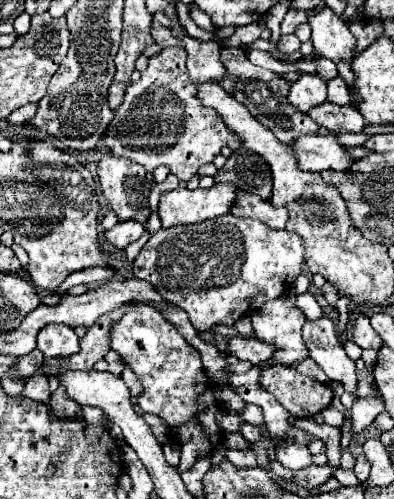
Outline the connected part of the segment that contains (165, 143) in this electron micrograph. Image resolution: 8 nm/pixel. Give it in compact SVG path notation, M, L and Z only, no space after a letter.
M172 46L148 58L148 68L140 74L140 80L130 82L124 90L122 104L118 106L118 110L114 110L114 118L104 136L104 148L108 148L110 154L130 158L132 162L142 164L146 170L154 170L156 166L164 164L170 168L174 176L178 176L184 182L190 180L202 164L214 162L214 158L220 154L224 146L228 146L230 150L238 150L242 146L240 138L228 130L220 114L214 108L208 108L200 102L198 88L186 70L186 56L188 54L182 46Z

